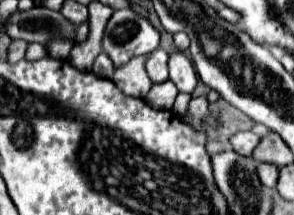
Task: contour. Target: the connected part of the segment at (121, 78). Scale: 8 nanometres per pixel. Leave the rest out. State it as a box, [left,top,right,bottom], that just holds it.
[112,54,152,98]

